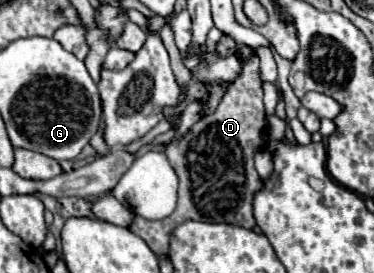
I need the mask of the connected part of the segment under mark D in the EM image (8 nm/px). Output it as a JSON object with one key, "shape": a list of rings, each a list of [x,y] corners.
{"shape":[[[254,53],[250,59],[244,59],[240,65],[242,67],[240,67],[238,77],[232,83],[228,83],[216,111],[212,115],[204,115],[200,121],[196,121],[190,127],[190,131],[186,135],[178,137],[176,141],[172,141],[166,147],[166,157],[180,179],[176,211],[170,217],[160,219],[160,221],[150,221],[150,219],[136,215],[128,227],[132,233],[142,237],[156,255],[168,253],[172,231],[180,223],[190,221],[190,219],[192,221],[208,221],[208,223],[232,223],[232,225],[240,225],[244,229],[254,229],[254,225],[256,225],[252,203],[254,203],[254,195],[262,189],[262,181],[254,169],[254,155],[264,149],[268,131],[266,131],[266,115],[264,115],[264,105],[262,105],[262,95],[264,95],[262,83],[258,83],[258,55]]]}

